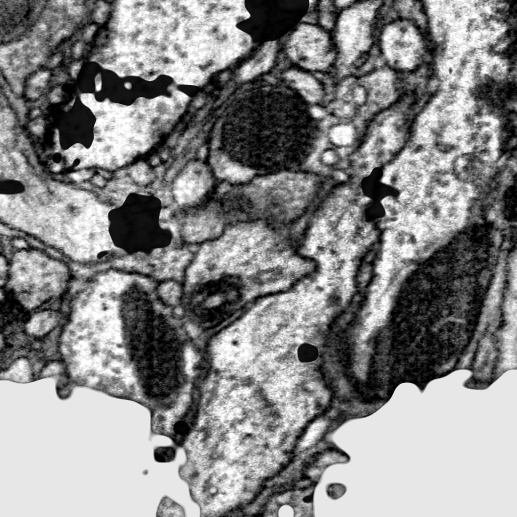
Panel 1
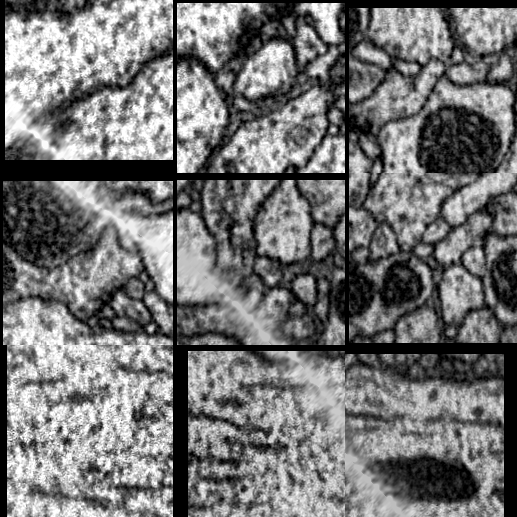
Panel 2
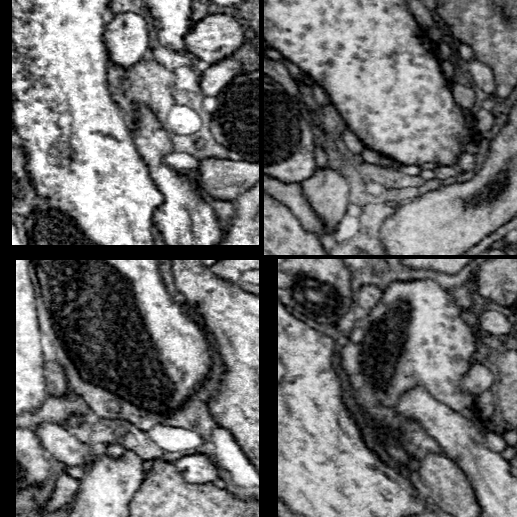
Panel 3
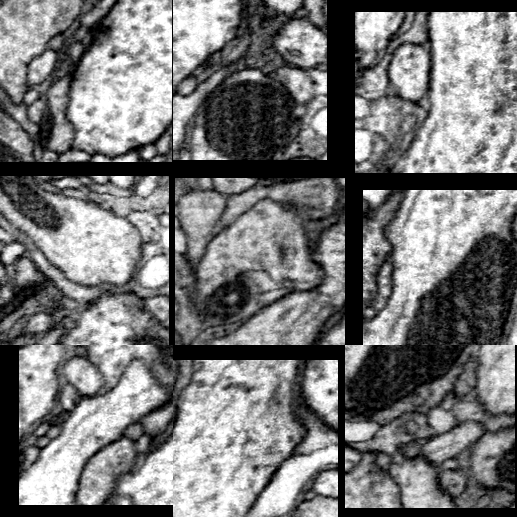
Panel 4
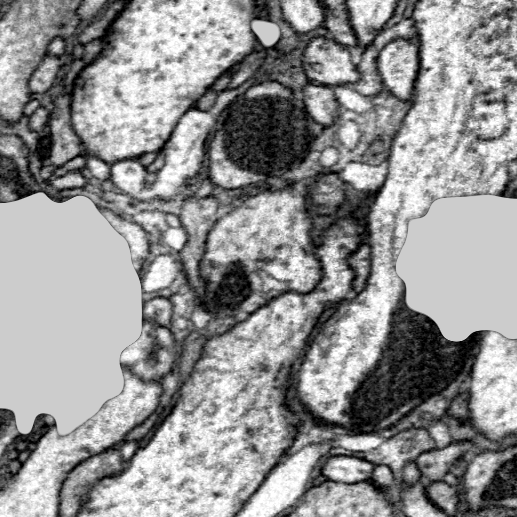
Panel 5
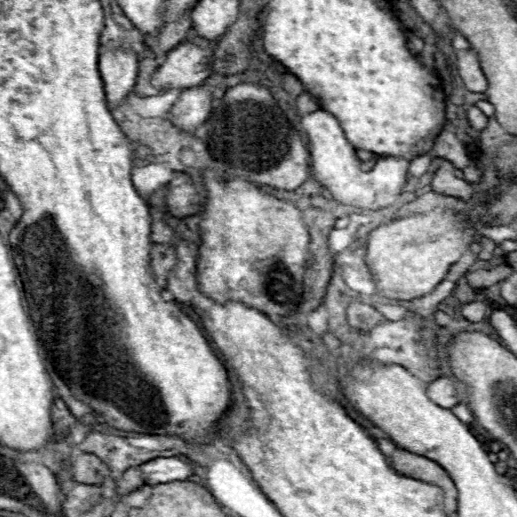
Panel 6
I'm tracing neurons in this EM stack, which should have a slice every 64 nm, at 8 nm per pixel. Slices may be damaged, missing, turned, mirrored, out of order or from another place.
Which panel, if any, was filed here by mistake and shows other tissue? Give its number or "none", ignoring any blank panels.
2

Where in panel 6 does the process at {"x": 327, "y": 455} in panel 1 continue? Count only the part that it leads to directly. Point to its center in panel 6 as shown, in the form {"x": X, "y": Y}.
{"x": 164, "y": 470}

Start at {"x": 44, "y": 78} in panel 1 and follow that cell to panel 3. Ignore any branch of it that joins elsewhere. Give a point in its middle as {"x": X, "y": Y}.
{"x": 482, "y": 77}

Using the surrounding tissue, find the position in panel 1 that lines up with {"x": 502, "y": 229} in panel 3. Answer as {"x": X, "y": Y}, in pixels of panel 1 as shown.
{"x": 19, "y": 233}

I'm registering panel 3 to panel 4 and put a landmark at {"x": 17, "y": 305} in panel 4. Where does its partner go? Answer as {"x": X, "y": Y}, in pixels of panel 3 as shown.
{"x": 514, "y": 301}

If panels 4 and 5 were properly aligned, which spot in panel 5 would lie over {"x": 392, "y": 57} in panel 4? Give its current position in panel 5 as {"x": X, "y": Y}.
{"x": 382, "y": 46}

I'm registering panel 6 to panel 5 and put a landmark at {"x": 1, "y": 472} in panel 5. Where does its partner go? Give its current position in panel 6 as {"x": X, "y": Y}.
{"x": 515, "y": 472}

